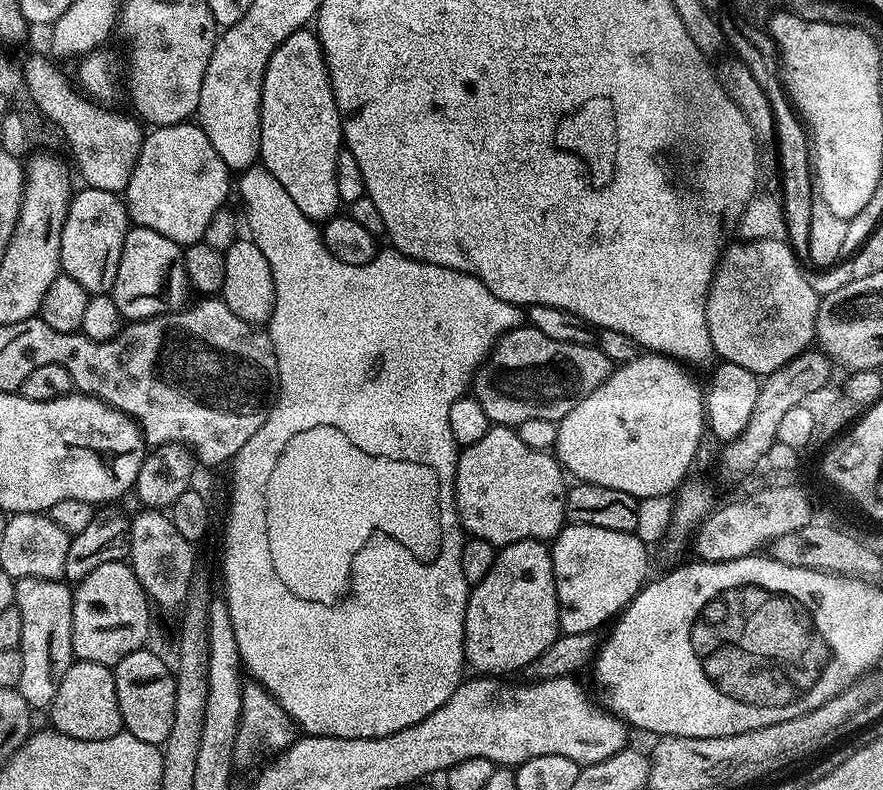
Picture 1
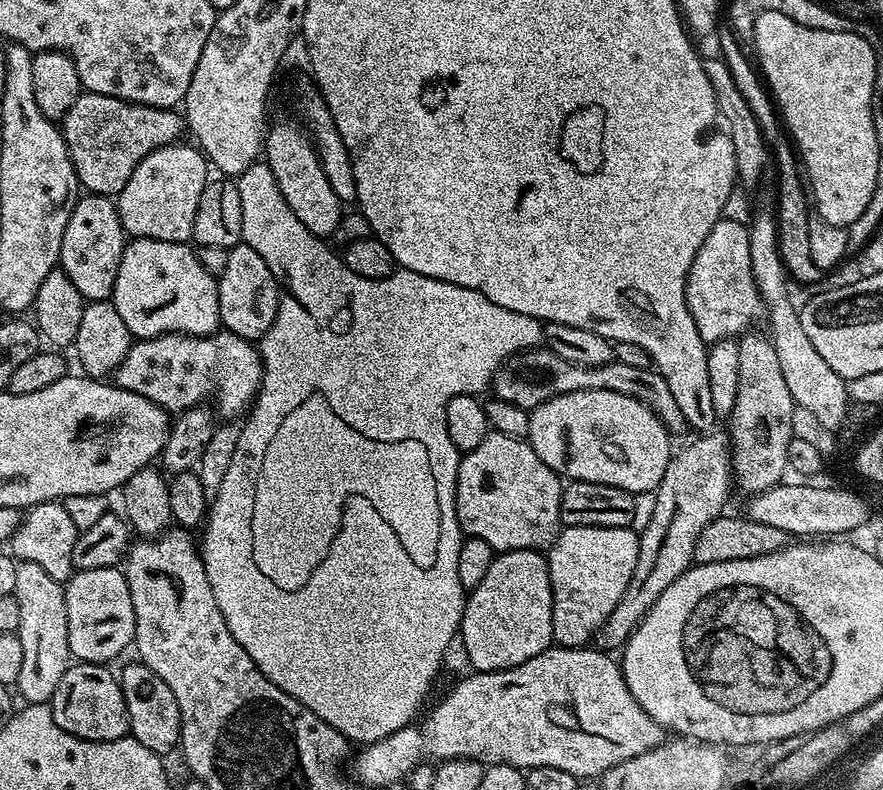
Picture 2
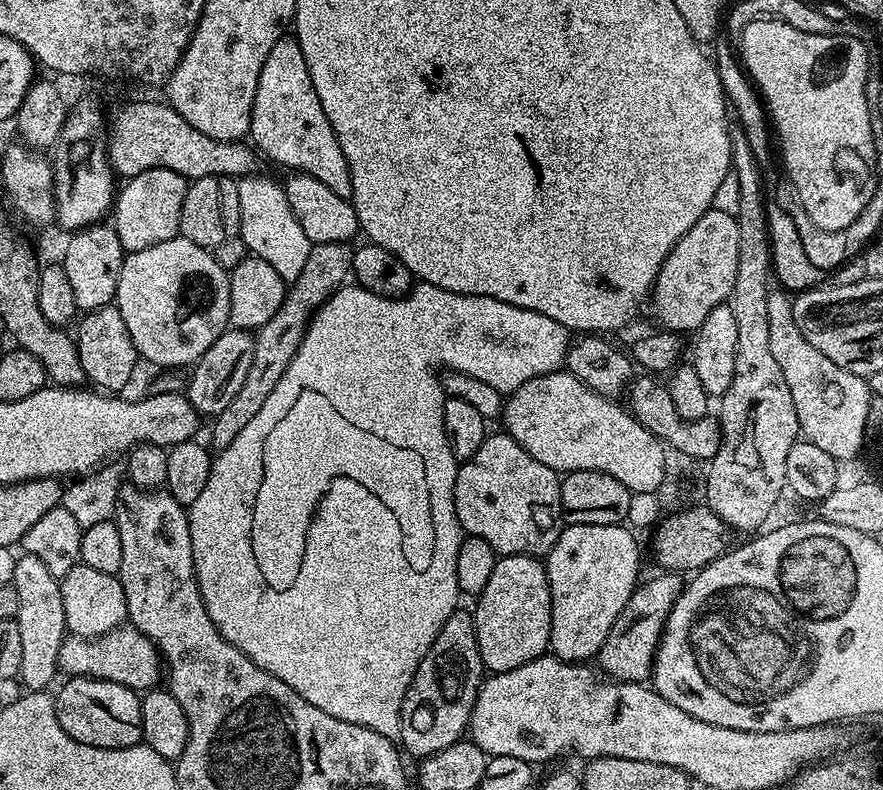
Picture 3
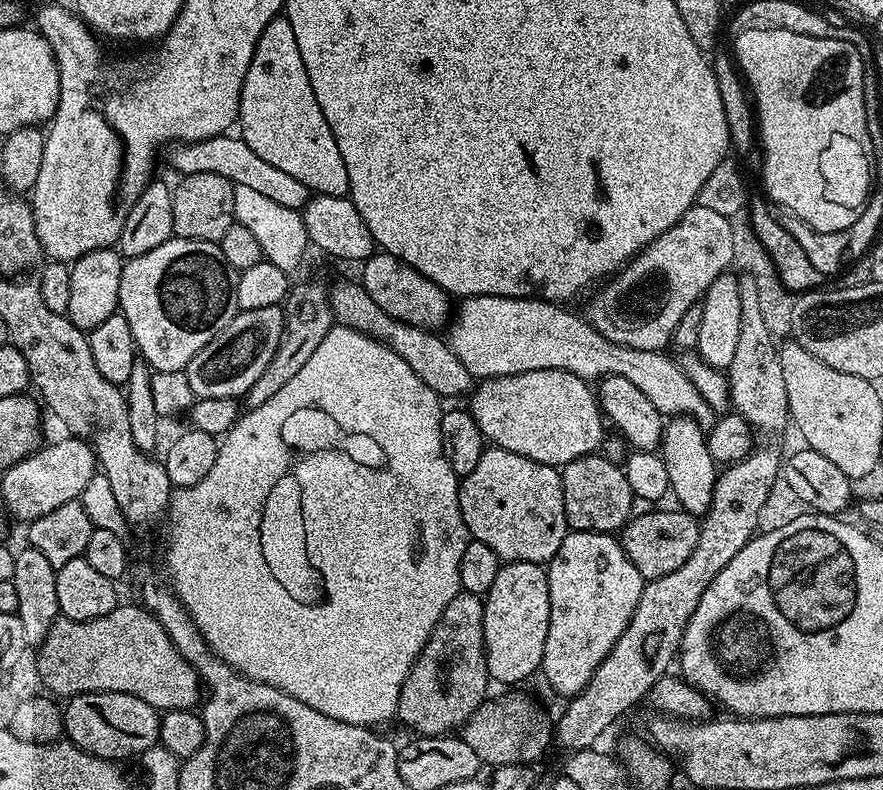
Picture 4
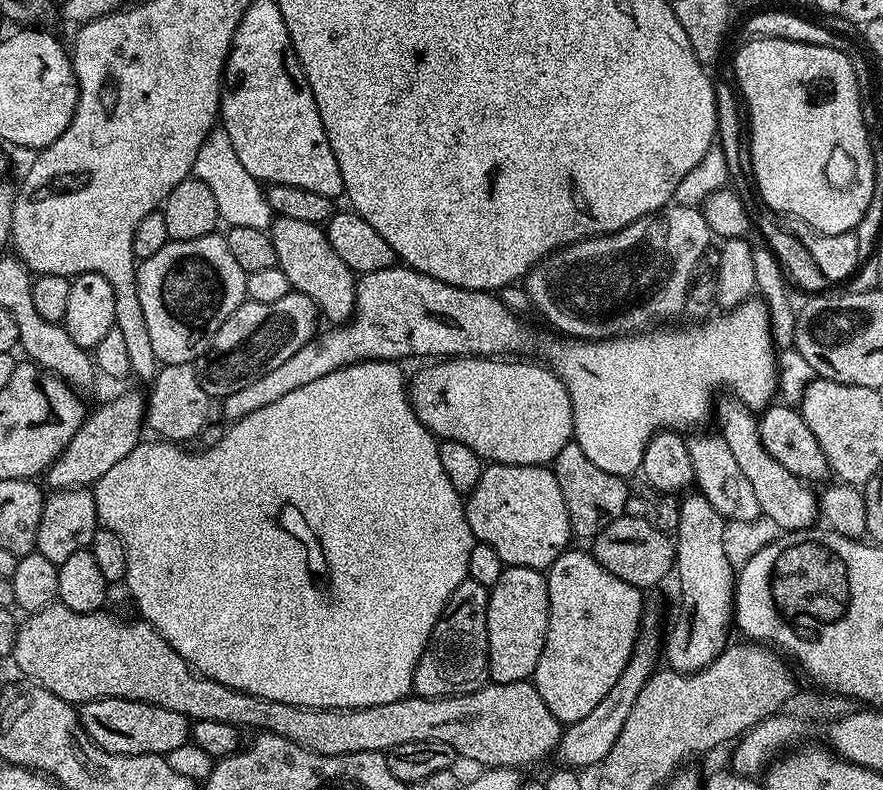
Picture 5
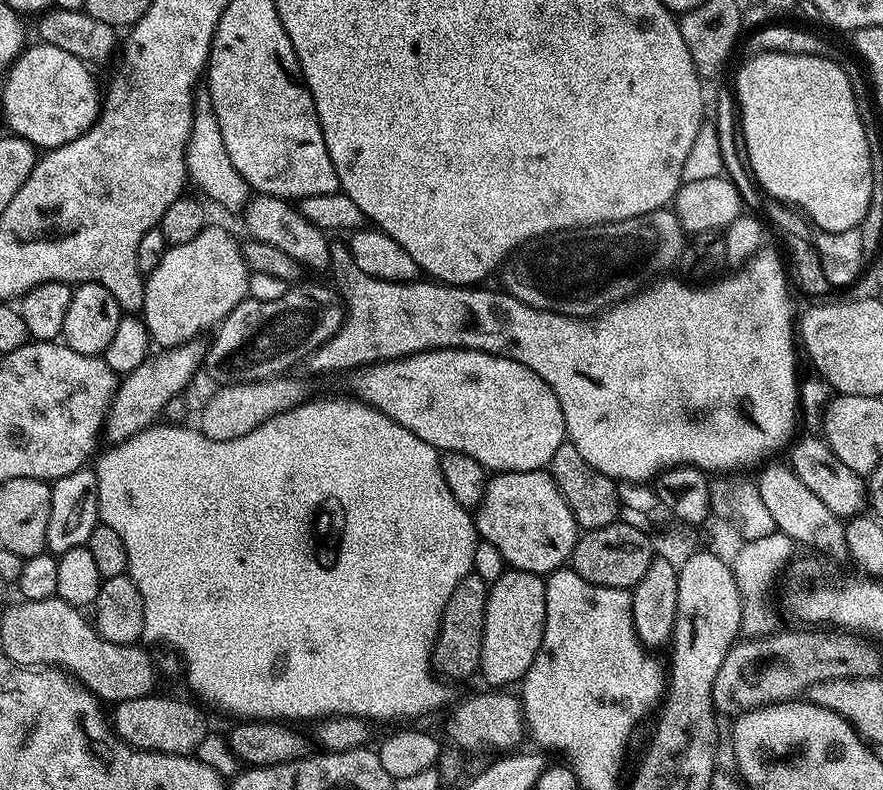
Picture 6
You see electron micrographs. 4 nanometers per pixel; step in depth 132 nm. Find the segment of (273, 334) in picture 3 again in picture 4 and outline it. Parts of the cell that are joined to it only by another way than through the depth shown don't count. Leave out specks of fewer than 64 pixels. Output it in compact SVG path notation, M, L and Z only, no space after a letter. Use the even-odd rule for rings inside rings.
M304 280L301 284L293 283L291 285L282 305L284 333L280 339L280 345L278 350L274 350L274 358L270 358L270 366L266 366L266 370L262 370L258 382L254 382L254 386L250 386L250 390L246 393L248 408L262 406L262 402L266 402L278 390L282 390L282 386L286 386L286 382L290 382L290 378L294 378L294 374L298 374L298 370L302 370L302 366L310 359L310 354L314 354L314 350L318 350L322 338L326 338L326 334L334 326L332 307L328 297L329 291L327 283L319 284L316 280Z

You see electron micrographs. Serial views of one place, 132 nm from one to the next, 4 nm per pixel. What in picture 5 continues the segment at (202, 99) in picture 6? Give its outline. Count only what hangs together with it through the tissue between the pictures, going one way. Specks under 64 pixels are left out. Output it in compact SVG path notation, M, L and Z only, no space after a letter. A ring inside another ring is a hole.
M217 126L208 133L198 150L198 158L194 158L192 176L206 182L218 201L221 221L228 228L234 226L254 226L255 228L271 229L274 223L274 213L265 189L259 180L255 180L242 166L238 153L235 152L230 138L223 126Z

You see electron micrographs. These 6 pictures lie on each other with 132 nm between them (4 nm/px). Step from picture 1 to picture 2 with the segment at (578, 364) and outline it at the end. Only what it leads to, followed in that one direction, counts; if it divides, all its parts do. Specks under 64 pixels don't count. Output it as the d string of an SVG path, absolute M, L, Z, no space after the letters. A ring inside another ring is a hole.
M547 346L530 348L527 352L517 352L510 357L497 372L490 388L495 399L512 402L514 406L529 410L558 394L570 394L574 390L614 390L618 394L635 396L637 400L647 404L669 433L688 432L690 428L686 418L682 416L682 410L678 410L678 402L674 402L674 394L670 394L670 386L666 386L664 376L651 367L626 366L615 359L611 364L603 364L597 368L583 368L566 362L566 358L554 354Z

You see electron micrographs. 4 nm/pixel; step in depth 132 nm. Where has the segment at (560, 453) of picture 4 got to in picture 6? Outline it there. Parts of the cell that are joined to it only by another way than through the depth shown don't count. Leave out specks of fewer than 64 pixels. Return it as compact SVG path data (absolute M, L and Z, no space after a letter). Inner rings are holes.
M432 348L428 352L410 354L397 360L378 360L375 364L363 365L355 369L351 376L352 388L356 391L353 393L355 399L360 403L369 404L374 410L386 414L386 418L398 422L398 426L406 426L406 430L410 430L410 434L422 438L422 442L426 442L441 453L470 454L470 458L474 458L474 462L478 462L492 474L547 469L550 458L554 458L554 450L558 450L558 446L566 443L566 422L562 418L562 406L558 406L558 398L554 394L554 390L550 390L550 386L546 382L542 382L542 378L538 378L538 374L534 374L534 370L522 366L522 362L514 362L508 356L495 356L489 352L479 352L469 348Z

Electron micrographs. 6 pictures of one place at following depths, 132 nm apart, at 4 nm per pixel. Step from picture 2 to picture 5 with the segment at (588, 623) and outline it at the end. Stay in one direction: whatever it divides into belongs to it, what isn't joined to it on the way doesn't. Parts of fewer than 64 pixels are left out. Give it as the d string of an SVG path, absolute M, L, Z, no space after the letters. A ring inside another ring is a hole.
M566 550L547 569L548 578L548 629L546 642L542 646L542 654L538 658L536 672L530 677L536 685L538 694L542 694L542 702L550 708L550 714L567 726L586 718L606 694L610 694L610 686L618 682L628 657L632 655L632 647L636 645L636 635L642 623L642 604L632 600L628 604L630 589L622 578L610 574L596 561L591 551L572 552Z

